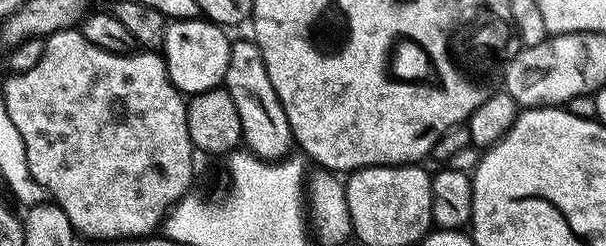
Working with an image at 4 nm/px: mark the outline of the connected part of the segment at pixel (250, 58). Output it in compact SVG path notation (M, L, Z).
M247 39L232 40L223 87L228 89L230 98L234 98L234 106L238 106L238 118L242 118L243 147L264 160L281 160L294 148L290 122L286 122L286 110L282 110L282 102L278 102L274 86L270 86L266 62L262 62L262 50L255 39Z

